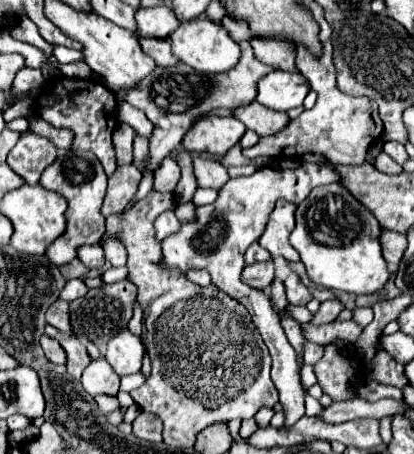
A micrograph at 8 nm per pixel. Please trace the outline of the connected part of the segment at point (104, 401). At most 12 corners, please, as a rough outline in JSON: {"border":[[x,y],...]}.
{"border":[[95,395],[105,415],[119,409],[116,396]]}

